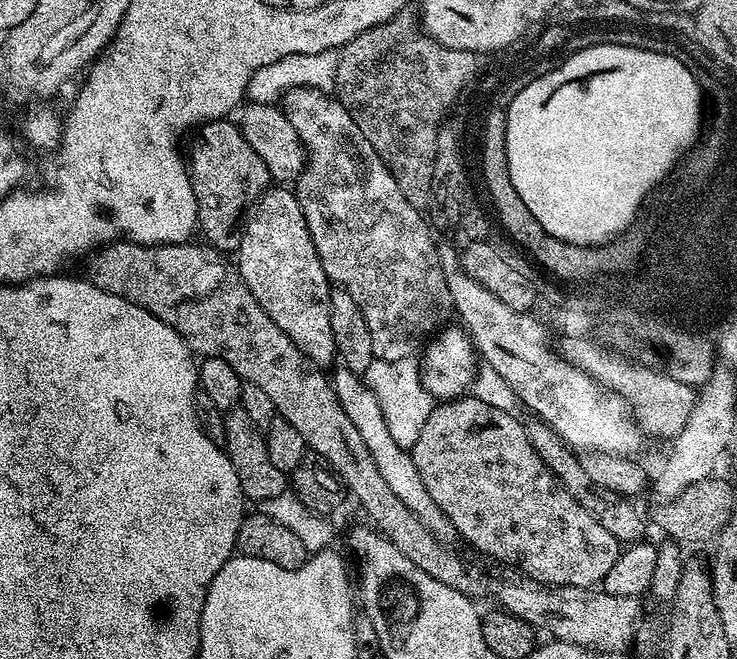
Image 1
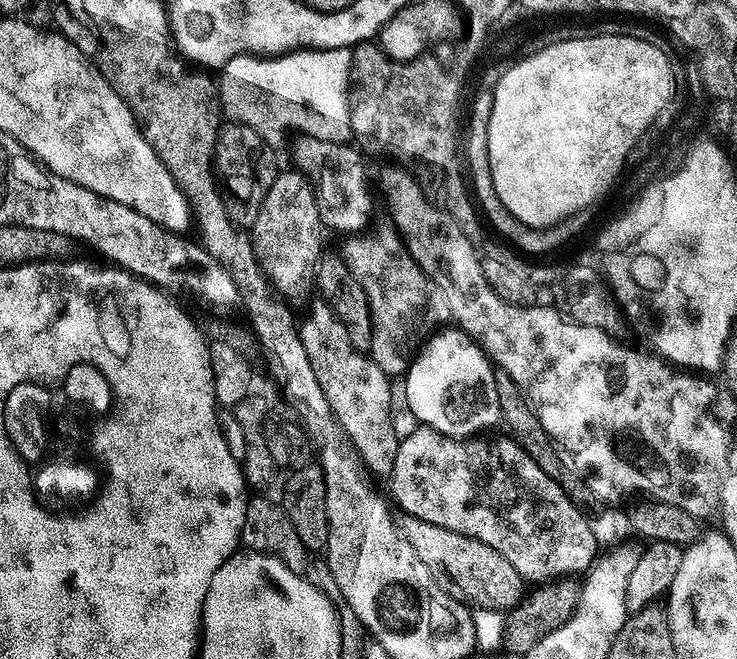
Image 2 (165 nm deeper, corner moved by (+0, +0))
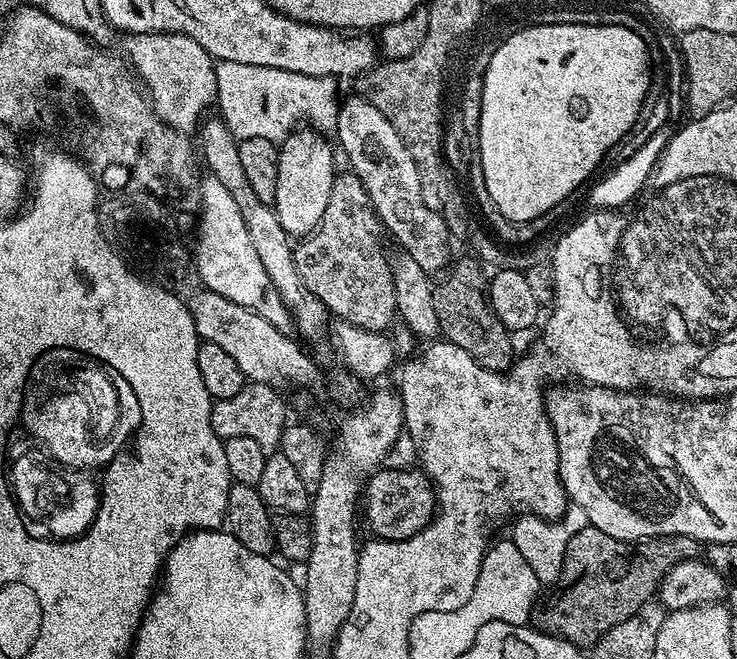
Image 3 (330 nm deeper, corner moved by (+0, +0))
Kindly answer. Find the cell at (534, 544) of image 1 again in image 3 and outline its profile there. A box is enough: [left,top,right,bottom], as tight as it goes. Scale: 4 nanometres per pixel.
[362,467,437,540]

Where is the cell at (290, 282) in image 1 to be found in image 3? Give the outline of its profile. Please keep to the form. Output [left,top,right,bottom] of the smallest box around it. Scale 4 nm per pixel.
[275,126,338,238]

